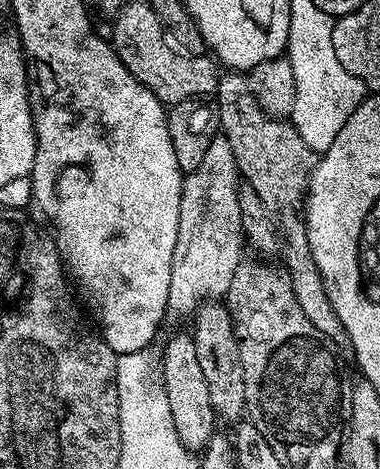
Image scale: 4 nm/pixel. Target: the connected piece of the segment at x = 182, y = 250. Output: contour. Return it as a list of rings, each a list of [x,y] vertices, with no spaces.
[[[224,136],[212,140],[200,168],[185,175],[180,196],[180,228],[176,236],[176,252],[172,252],[172,284],[168,284],[168,304],[166,313],[171,319],[189,319],[194,311],[207,300],[221,299],[236,276],[236,268],[244,261],[244,239],[242,237],[242,217],[238,187],[240,175],[236,156],[232,156],[232,144]]]

